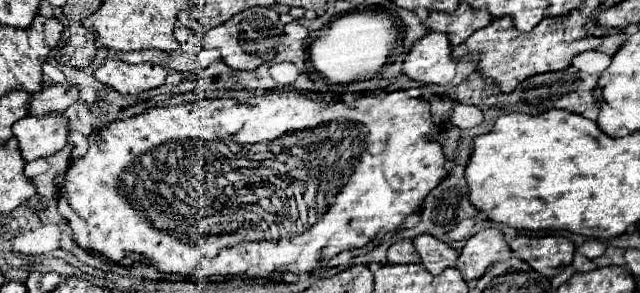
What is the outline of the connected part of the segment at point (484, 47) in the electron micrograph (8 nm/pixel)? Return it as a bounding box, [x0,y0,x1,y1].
[451,18,603,92]

